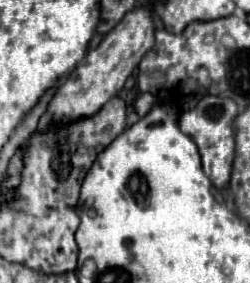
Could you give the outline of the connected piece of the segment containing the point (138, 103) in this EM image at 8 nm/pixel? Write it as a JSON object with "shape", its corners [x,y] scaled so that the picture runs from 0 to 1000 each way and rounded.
{"shape":[[[564,332],[556,346],[540,346],[532,382],[540,382],[540,396],[556,403],[556,417],[572,417],[572,410],[596,403],[596,389],[612,382],[612,367],[620,367],[620,346],[612,346],[604,332]]]}

